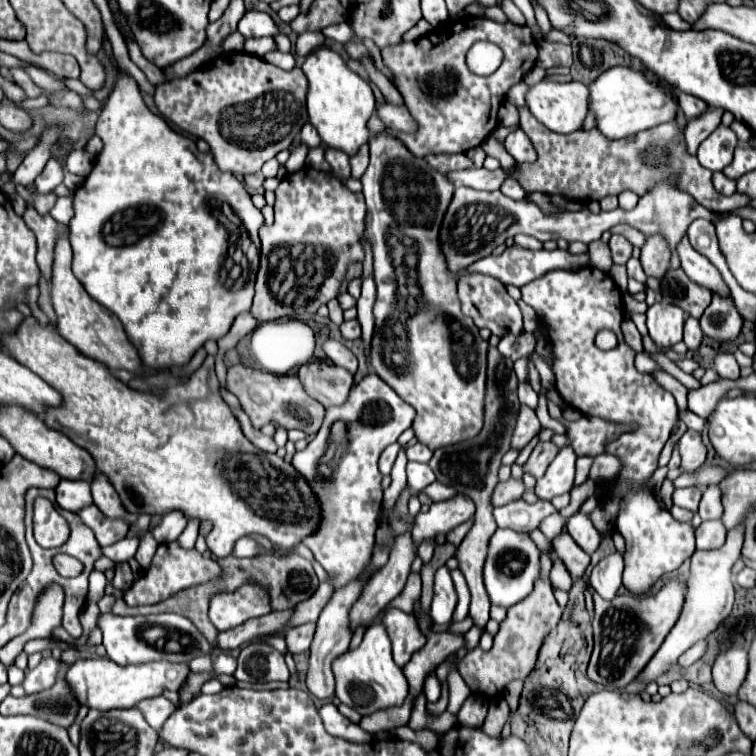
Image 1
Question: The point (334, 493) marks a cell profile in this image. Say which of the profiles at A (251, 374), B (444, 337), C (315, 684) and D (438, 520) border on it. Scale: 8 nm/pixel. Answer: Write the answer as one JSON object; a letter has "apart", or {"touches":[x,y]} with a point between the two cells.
{"A":{"touches":[321,425]},"B":{"touches":[396,393]},"C":{"touches":[348,583]},"D":"apart"}

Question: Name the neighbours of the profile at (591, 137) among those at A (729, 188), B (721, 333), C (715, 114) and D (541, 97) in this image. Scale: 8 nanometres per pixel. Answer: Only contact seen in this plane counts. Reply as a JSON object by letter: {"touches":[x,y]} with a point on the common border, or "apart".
{"A":{"touches":[717,190]},"B":"apart","C":{"touches":[686,145]},"D":{"touches":[548,127]}}

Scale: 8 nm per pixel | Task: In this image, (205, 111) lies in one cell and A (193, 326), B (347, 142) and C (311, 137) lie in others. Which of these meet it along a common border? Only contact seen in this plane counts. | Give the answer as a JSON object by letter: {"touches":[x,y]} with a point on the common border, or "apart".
{"A":{"touches":[176,129]},"B":{"touches":[306,93]},"C":{"touches":[301,130]}}

